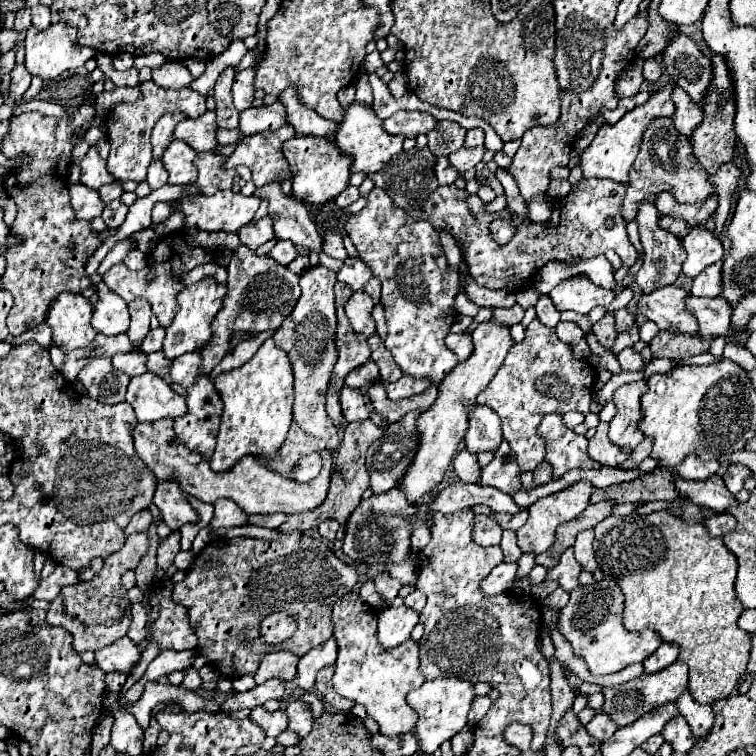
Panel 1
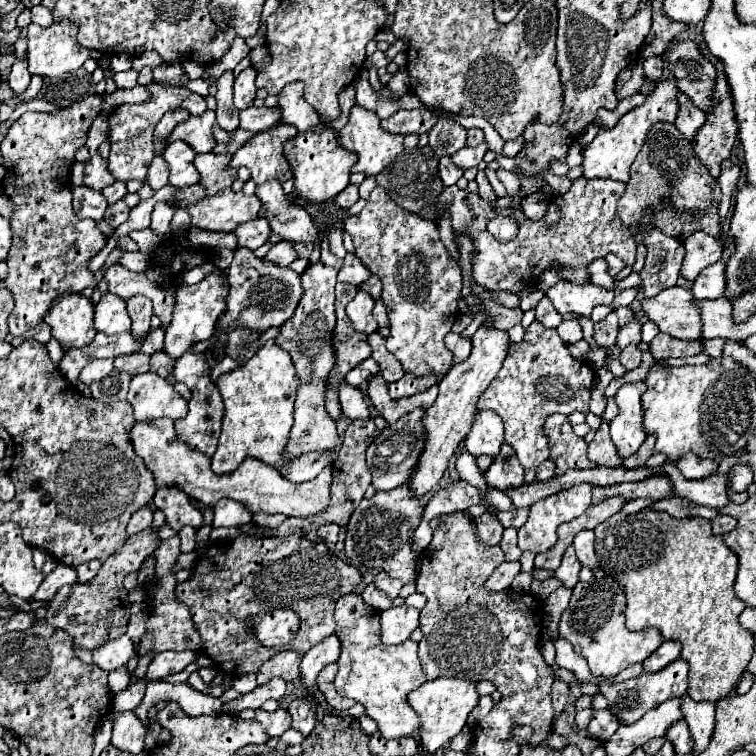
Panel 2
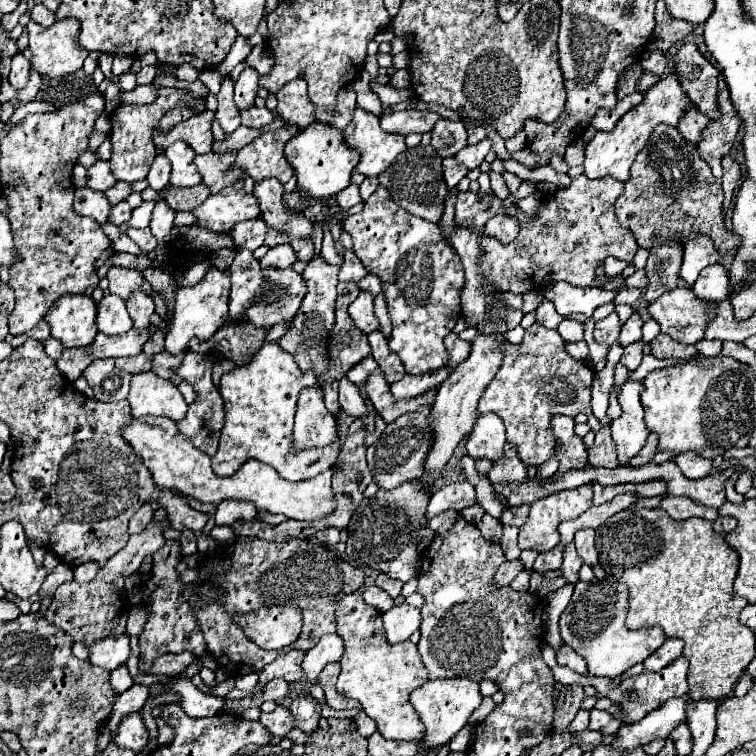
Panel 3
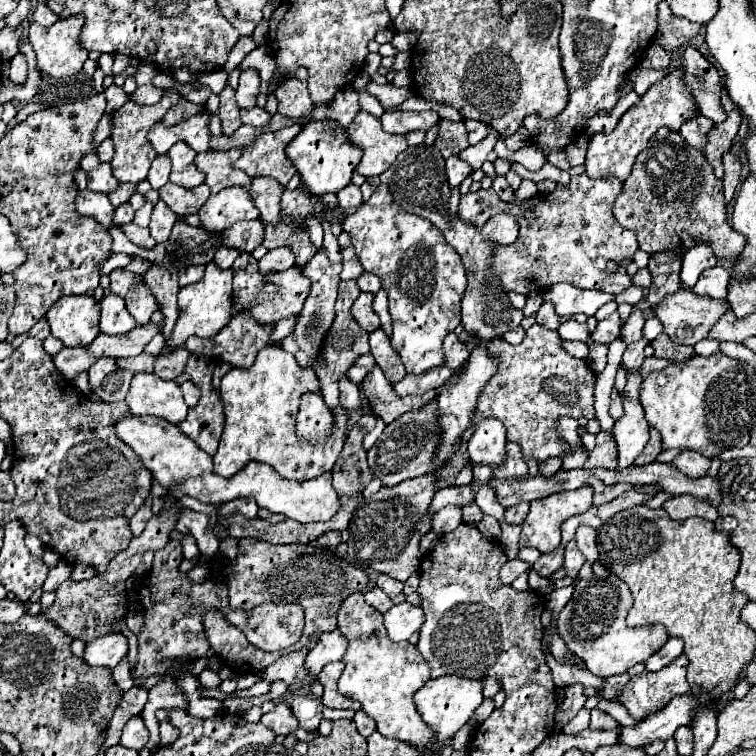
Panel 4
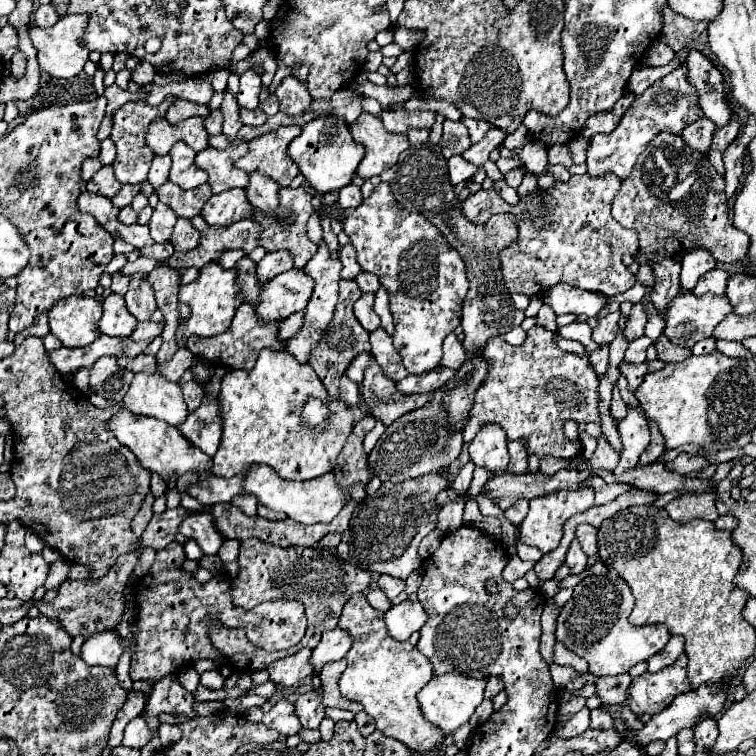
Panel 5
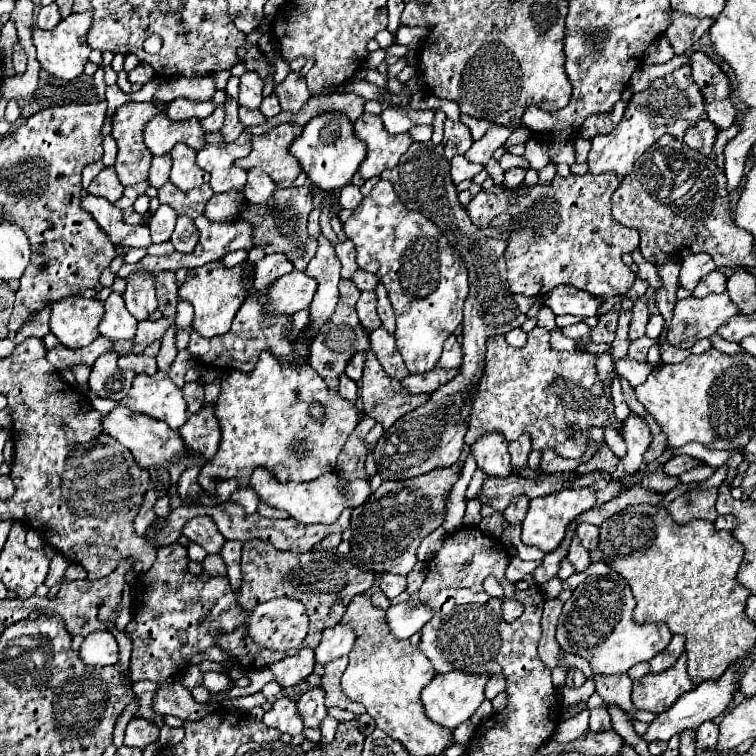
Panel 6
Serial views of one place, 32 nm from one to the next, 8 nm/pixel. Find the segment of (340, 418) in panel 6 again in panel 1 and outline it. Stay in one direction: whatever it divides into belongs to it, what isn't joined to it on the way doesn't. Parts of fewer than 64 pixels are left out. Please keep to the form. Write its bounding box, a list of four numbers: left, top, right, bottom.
[210,338,322,482]

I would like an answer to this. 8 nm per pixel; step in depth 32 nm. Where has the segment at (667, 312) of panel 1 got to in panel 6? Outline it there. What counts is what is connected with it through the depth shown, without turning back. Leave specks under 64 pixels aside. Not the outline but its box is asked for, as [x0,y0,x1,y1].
[668,294,738,348]

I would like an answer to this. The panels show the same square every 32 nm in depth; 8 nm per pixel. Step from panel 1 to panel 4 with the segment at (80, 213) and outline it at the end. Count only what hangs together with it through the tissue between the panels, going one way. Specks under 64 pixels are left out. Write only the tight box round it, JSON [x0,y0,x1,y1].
[76,190,114,228]

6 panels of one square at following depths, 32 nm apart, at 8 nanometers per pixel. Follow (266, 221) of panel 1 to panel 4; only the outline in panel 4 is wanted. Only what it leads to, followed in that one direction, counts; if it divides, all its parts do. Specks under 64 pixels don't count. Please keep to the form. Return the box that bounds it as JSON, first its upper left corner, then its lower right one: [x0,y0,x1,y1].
[218,220,264,252]

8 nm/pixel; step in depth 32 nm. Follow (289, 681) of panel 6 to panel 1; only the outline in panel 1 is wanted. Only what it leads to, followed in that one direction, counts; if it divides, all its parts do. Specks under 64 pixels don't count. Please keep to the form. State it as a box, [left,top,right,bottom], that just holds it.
[252,652,298,684]

